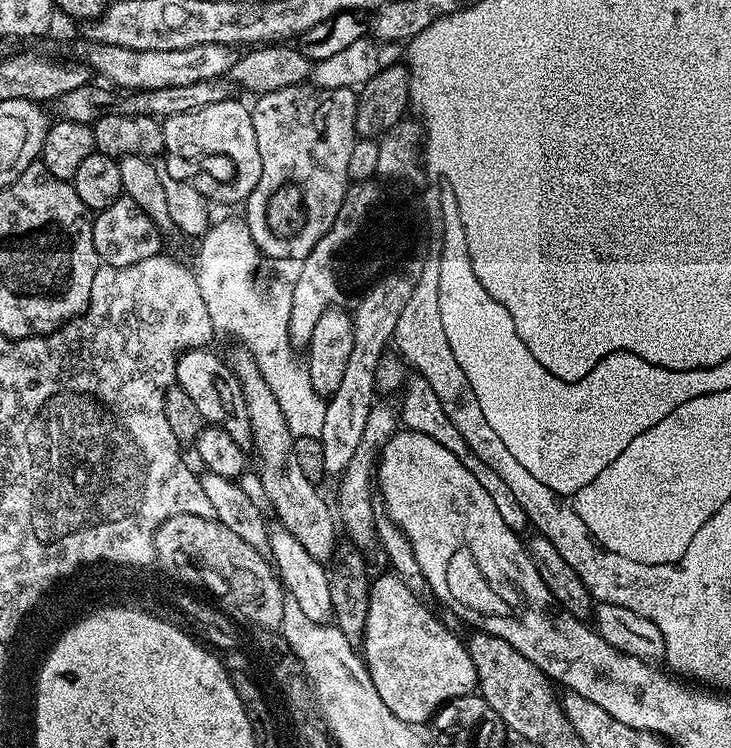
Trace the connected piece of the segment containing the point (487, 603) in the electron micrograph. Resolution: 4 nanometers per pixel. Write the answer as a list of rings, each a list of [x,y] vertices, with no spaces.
[[[397,430],[384,444],[383,448],[379,449],[378,467],[375,469],[374,476],[377,481],[380,479],[378,496],[379,499],[380,496],[384,499],[383,511],[402,529],[409,540],[410,546],[413,547],[414,558],[417,560],[426,582],[430,584],[430,590],[435,599],[439,602],[441,600],[458,619],[465,620],[470,626],[469,629],[483,630],[502,638],[502,642],[510,642],[510,646],[514,646],[514,650],[518,650],[518,654],[522,654],[522,658],[530,658],[530,662],[534,662],[534,666],[538,666],[538,670],[542,670],[550,681],[557,685],[559,683],[565,684],[563,687],[567,691],[576,692],[582,698],[589,699],[597,706],[602,706],[602,709],[606,710],[607,713],[612,714],[620,722],[624,722],[626,726],[633,727],[636,731],[653,732],[656,728],[656,720],[664,720],[664,712],[656,712],[657,665],[610,646],[610,642],[606,642],[596,633],[595,627],[589,626],[583,619],[572,617],[570,613],[561,608],[553,594],[546,588],[545,583],[542,582],[541,575],[535,570],[525,541],[523,539],[520,541],[521,537],[513,532],[510,526],[506,526],[506,522],[502,522],[502,514],[498,514],[498,509],[494,507],[490,494],[486,494],[486,490],[482,490],[478,478],[474,478],[474,474],[470,474],[470,470],[466,470],[466,466],[462,466],[458,457],[450,454],[450,450],[446,450],[446,446],[441,446],[439,442],[434,442],[434,438],[430,438],[421,432]]]

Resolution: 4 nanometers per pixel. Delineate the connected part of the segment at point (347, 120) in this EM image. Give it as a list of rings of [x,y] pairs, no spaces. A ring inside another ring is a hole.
[[[303,82],[288,85],[273,92],[262,93],[251,101],[250,111],[254,122],[254,135],[258,137],[258,154],[262,162],[266,162],[266,168],[262,168],[262,178],[258,178],[258,182],[264,182],[264,184],[254,186],[254,190],[247,198],[270,198],[270,202],[274,204],[276,198],[280,196],[268,194],[272,192],[272,184],[274,188],[280,186],[280,190],[284,190],[284,196],[286,196],[284,210],[286,206],[292,208],[290,218],[296,224],[294,228],[298,228],[296,242],[284,246],[284,252],[286,248],[290,248],[292,262],[303,261],[304,257],[310,254],[310,250],[314,250],[314,246],[330,230],[330,224],[337,217],[338,210],[342,206],[342,198],[350,183],[347,174],[350,152],[358,139],[355,130],[356,98],[357,93],[350,88],[324,89],[314,83]]]

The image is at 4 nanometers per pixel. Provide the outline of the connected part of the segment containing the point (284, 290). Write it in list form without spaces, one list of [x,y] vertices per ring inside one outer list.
[[[243,215],[240,216],[228,216],[225,220],[220,220],[211,225],[208,231],[204,233],[203,236],[199,237],[198,244],[200,244],[200,249],[196,252],[196,264],[194,263],[194,271],[196,274],[196,281],[198,282],[198,290],[202,290],[202,298],[206,301],[206,310],[210,310],[210,322],[212,323],[213,329],[217,333],[229,332],[232,336],[241,336],[242,339],[248,340],[251,338],[255,332],[268,332],[272,328],[272,336],[276,341],[273,342],[272,348],[273,352],[268,352],[263,357],[259,357],[258,363],[260,366],[260,373],[262,378],[266,378],[266,386],[270,386],[270,390],[274,390],[274,398],[277,399],[278,407],[282,412],[282,418],[286,420],[286,426],[290,430],[290,434],[294,438],[314,438],[315,440],[320,439],[322,434],[322,425],[324,419],[326,418],[326,406],[328,405],[327,399],[320,396],[314,386],[310,386],[310,374],[308,373],[308,365],[303,359],[300,360],[296,357],[297,349],[294,347],[292,339],[288,337],[288,323],[290,322],[290,302],[292,301],[292,290],[287,283],[283,284],[282,281],[276,280],[272,285],[269,286],[268,292],[263,292],[262,289],[256,285],[256,280],[252,277],[252,267],[256,264],[256,256],[258,257],[258,249],[254,241],[252,241],[252,235],[250,234],[250,226],[248,225],[247,219]]]

